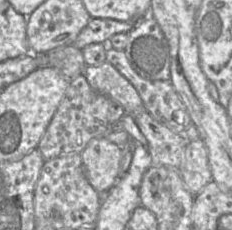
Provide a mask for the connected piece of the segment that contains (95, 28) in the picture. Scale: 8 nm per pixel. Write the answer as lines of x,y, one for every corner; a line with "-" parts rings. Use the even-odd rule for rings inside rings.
91,18
80,32
73,45
80,50
93,43
107,43
113,35
129,33
136,25
135,21

